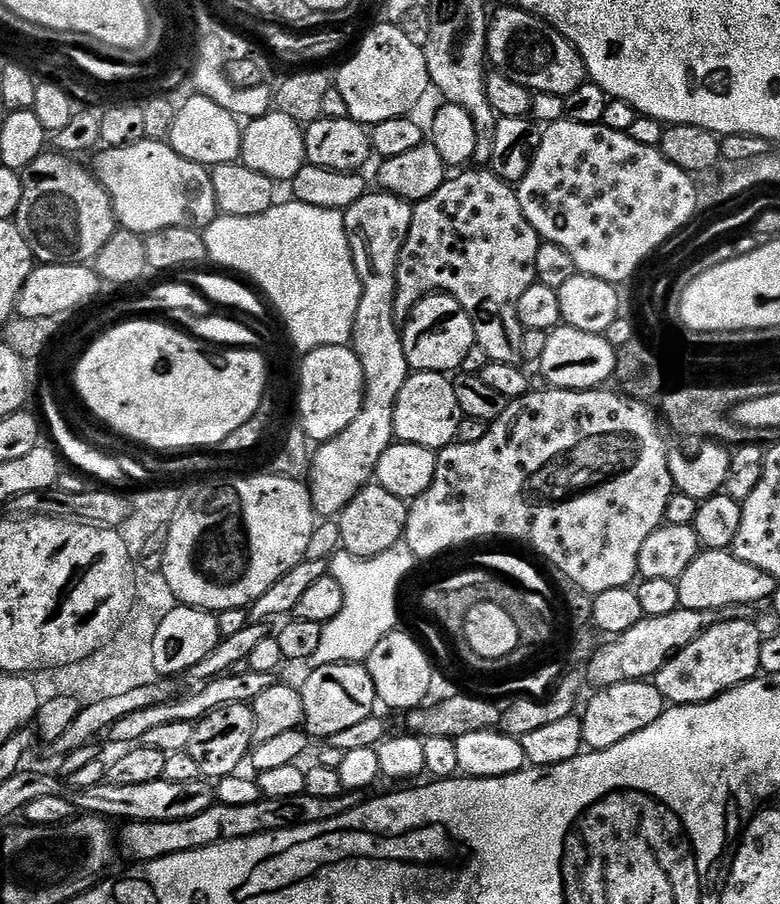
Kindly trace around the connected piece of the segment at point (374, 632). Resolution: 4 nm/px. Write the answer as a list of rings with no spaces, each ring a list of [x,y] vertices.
[[[403,542],[374,558],[358,558],[343,550],[337,552],[330,561],[330,574],[336,579],[338,586],[342,586],[342,610],[338,610],[332,621],[324,625],[318,650],[310,661],[311,667],[367,661],[374,646],[378,646],[378,642],[382,642],[386,634],[397,631],[396,595],[400,592],[400,583],[411,574],[412,567],[417,567],[417,564],[416,556]]]

